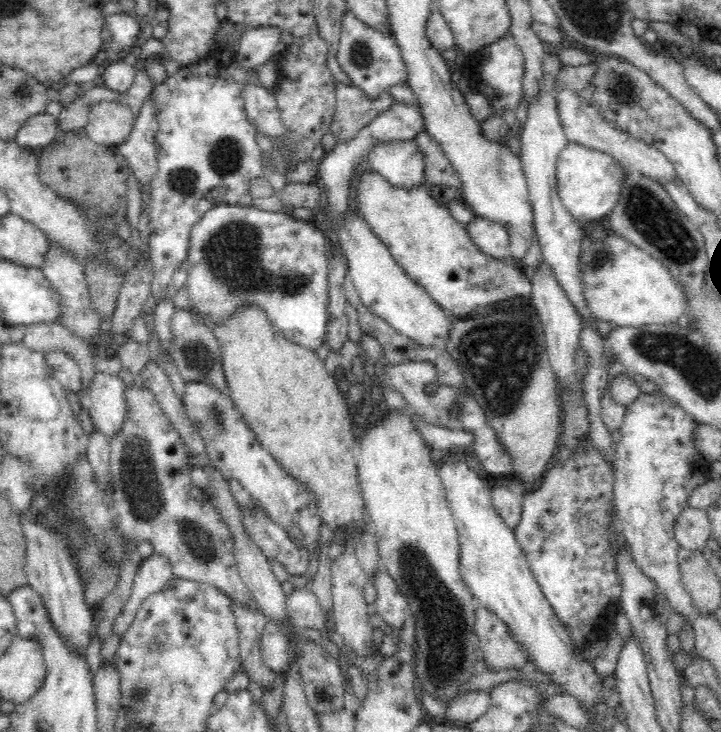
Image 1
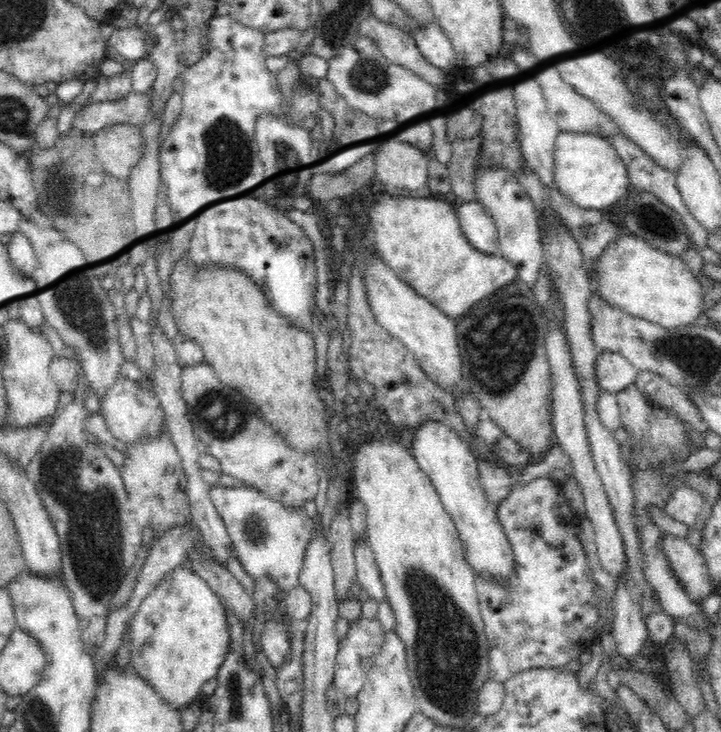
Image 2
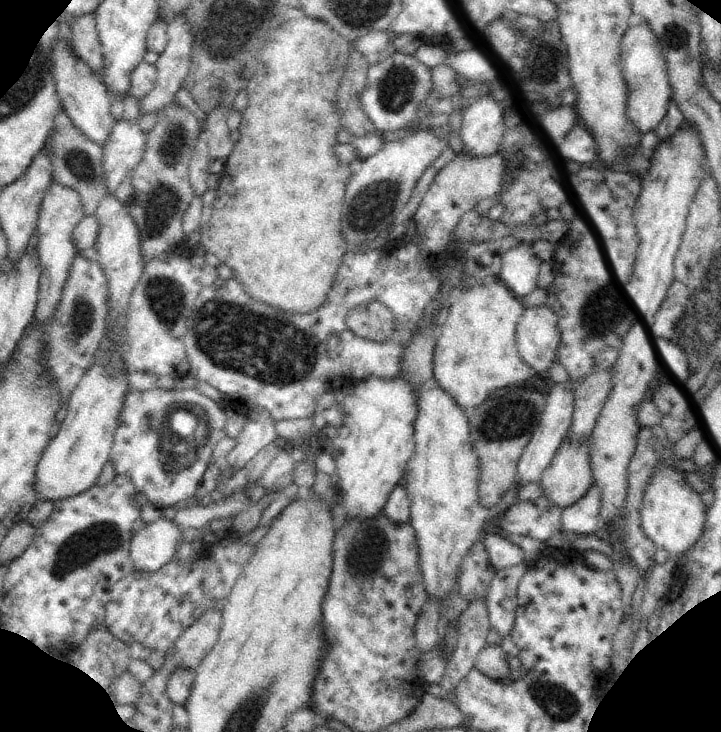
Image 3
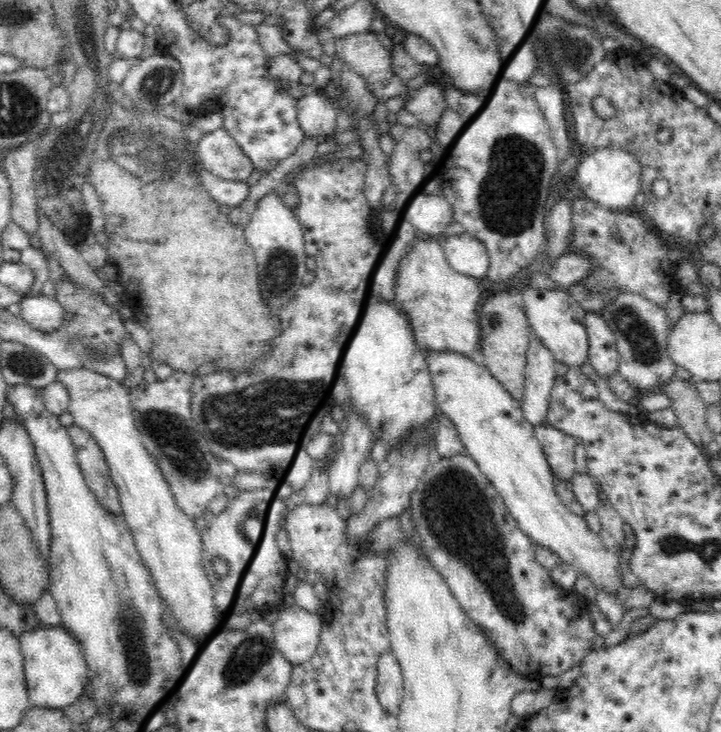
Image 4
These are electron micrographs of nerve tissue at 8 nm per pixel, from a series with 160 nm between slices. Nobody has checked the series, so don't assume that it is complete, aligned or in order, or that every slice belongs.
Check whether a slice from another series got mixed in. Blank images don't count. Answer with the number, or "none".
none

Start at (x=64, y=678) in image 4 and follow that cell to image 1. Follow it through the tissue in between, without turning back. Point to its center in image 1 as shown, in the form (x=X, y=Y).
(x=18, y=674)

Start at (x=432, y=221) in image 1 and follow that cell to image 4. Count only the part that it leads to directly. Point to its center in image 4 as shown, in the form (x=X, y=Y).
(x=442, y=302)

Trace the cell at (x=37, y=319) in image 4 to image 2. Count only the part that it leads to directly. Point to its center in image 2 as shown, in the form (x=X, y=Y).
(x=32, y=394)

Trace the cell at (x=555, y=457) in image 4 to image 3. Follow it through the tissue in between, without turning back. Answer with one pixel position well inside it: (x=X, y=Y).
(x=502, y=554)

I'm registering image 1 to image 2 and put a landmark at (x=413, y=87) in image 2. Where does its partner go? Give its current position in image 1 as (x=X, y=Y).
(x=407, y=73)

